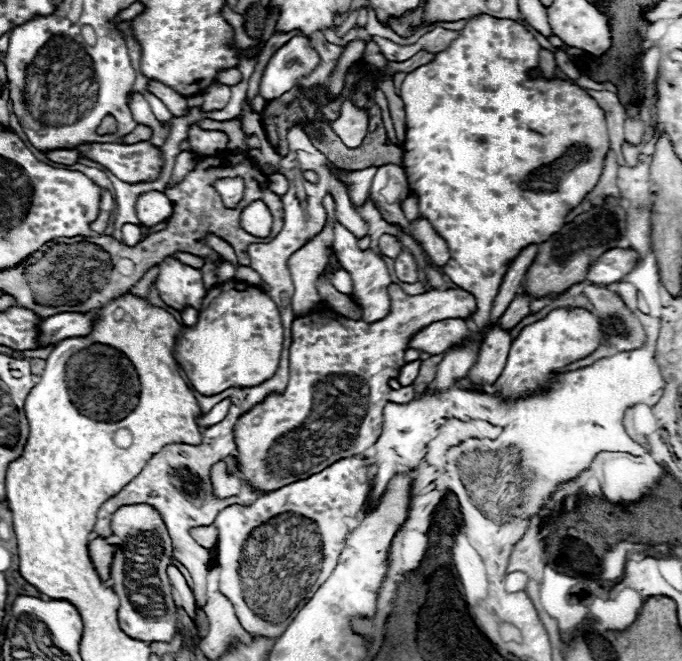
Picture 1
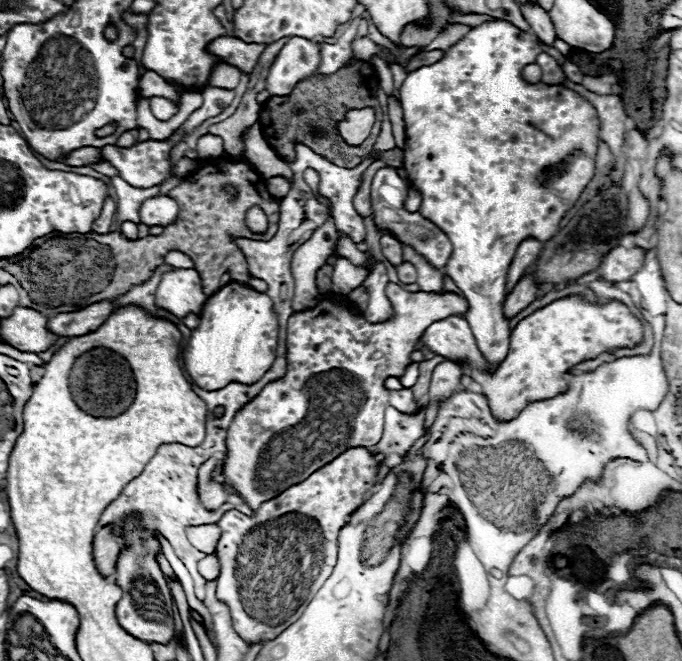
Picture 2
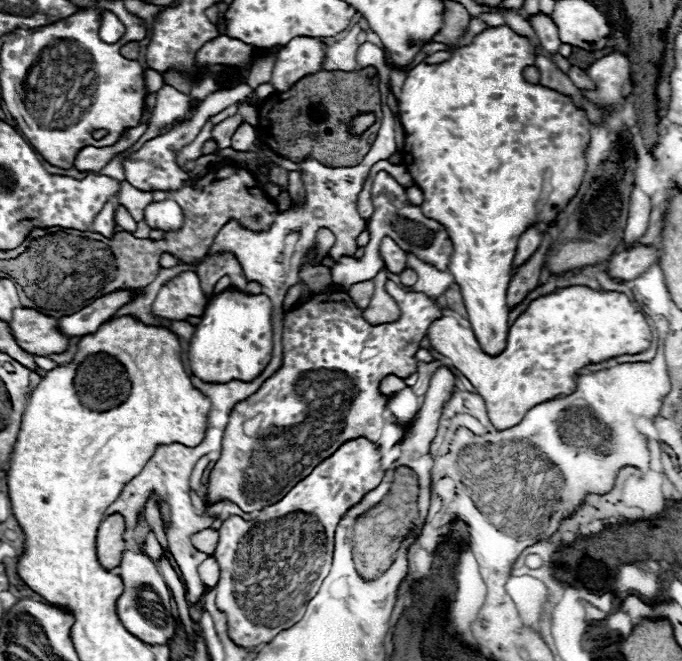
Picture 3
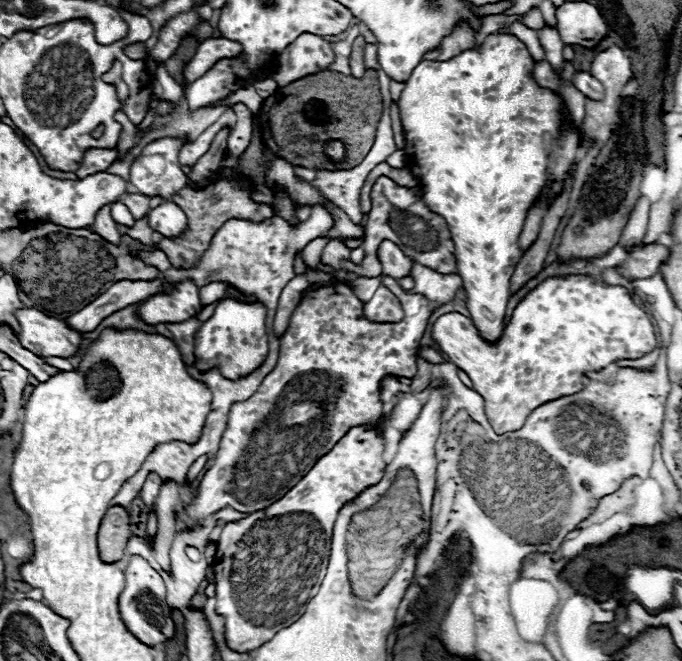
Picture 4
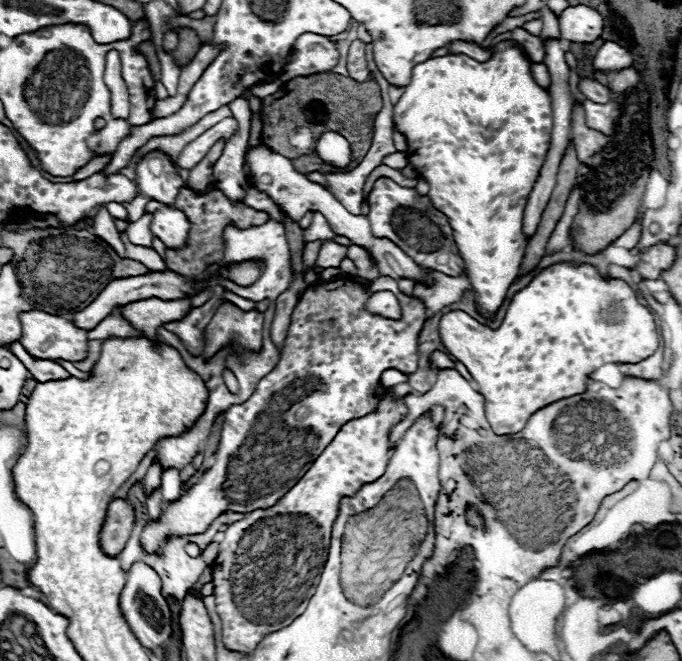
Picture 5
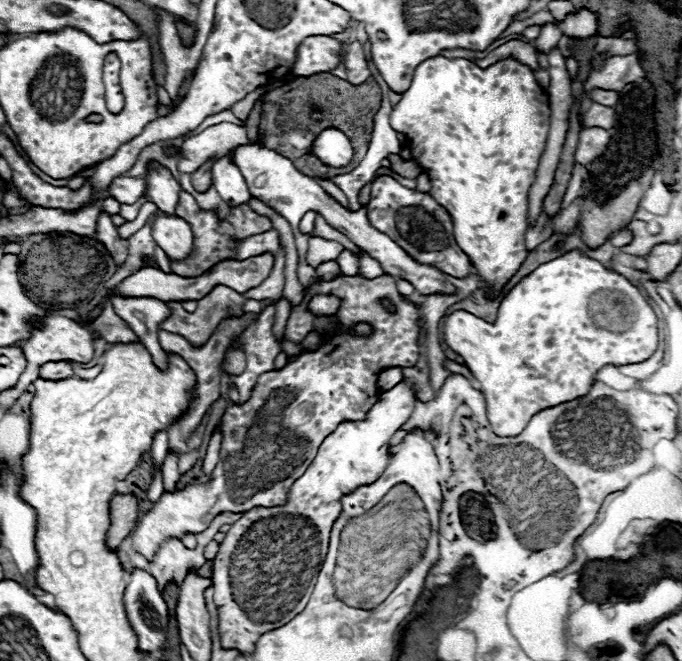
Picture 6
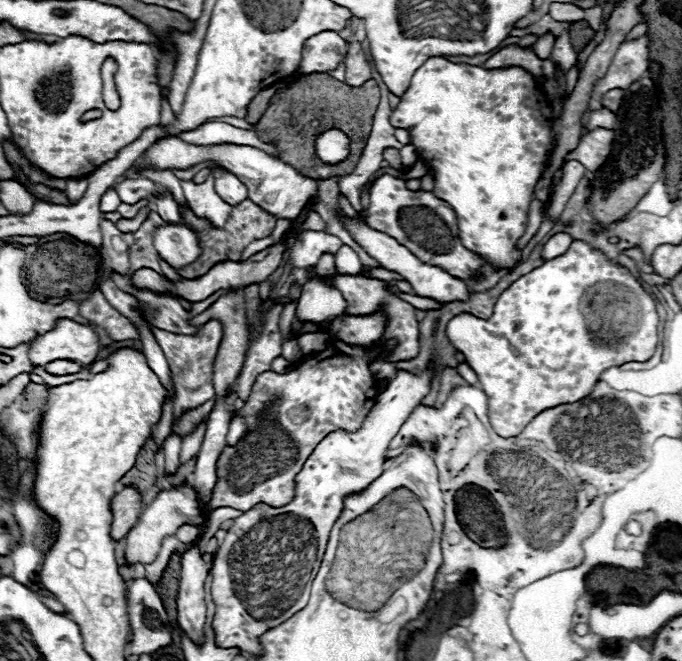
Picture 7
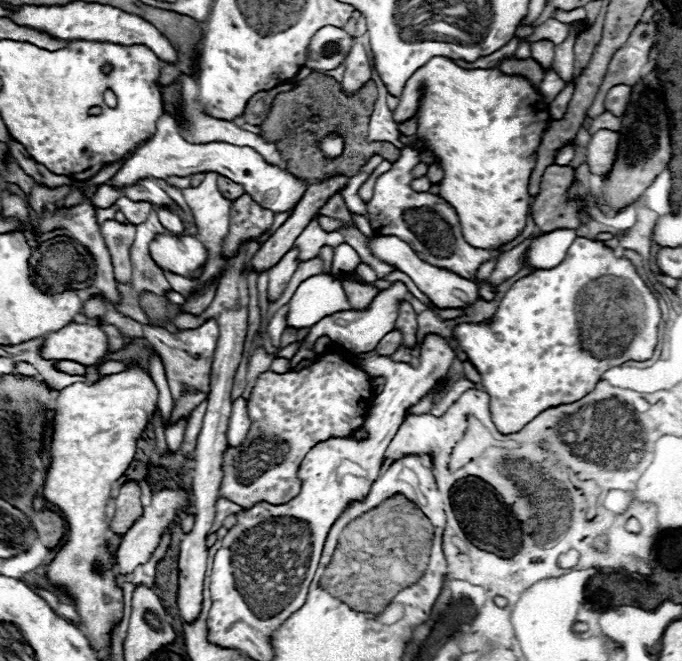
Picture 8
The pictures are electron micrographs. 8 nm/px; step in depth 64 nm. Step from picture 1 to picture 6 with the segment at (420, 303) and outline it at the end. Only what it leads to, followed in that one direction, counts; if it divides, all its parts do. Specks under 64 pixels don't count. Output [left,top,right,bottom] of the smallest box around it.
[132,274,420,560]

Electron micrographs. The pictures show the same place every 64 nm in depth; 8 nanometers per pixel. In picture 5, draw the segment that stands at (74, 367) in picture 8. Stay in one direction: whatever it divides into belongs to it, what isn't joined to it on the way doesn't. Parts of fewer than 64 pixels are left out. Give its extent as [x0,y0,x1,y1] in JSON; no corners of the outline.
[6,342,68,382]

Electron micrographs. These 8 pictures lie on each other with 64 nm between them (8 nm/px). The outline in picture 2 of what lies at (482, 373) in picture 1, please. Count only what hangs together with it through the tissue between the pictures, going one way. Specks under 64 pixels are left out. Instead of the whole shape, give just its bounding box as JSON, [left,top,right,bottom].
[398,20,600,366]

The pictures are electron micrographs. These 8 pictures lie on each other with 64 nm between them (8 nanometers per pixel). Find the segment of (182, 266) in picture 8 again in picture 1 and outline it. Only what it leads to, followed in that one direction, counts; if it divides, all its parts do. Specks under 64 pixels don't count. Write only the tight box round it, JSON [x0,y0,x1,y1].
[136,192,172,226]

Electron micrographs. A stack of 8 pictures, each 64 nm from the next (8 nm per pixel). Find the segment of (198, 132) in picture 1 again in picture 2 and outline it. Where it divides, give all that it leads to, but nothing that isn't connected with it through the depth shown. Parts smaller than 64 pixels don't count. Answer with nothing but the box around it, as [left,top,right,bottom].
[196,134,224,158]

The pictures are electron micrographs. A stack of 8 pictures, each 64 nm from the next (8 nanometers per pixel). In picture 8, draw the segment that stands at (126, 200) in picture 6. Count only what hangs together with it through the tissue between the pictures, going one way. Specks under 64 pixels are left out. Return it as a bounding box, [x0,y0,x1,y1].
[120,178,178,208]

